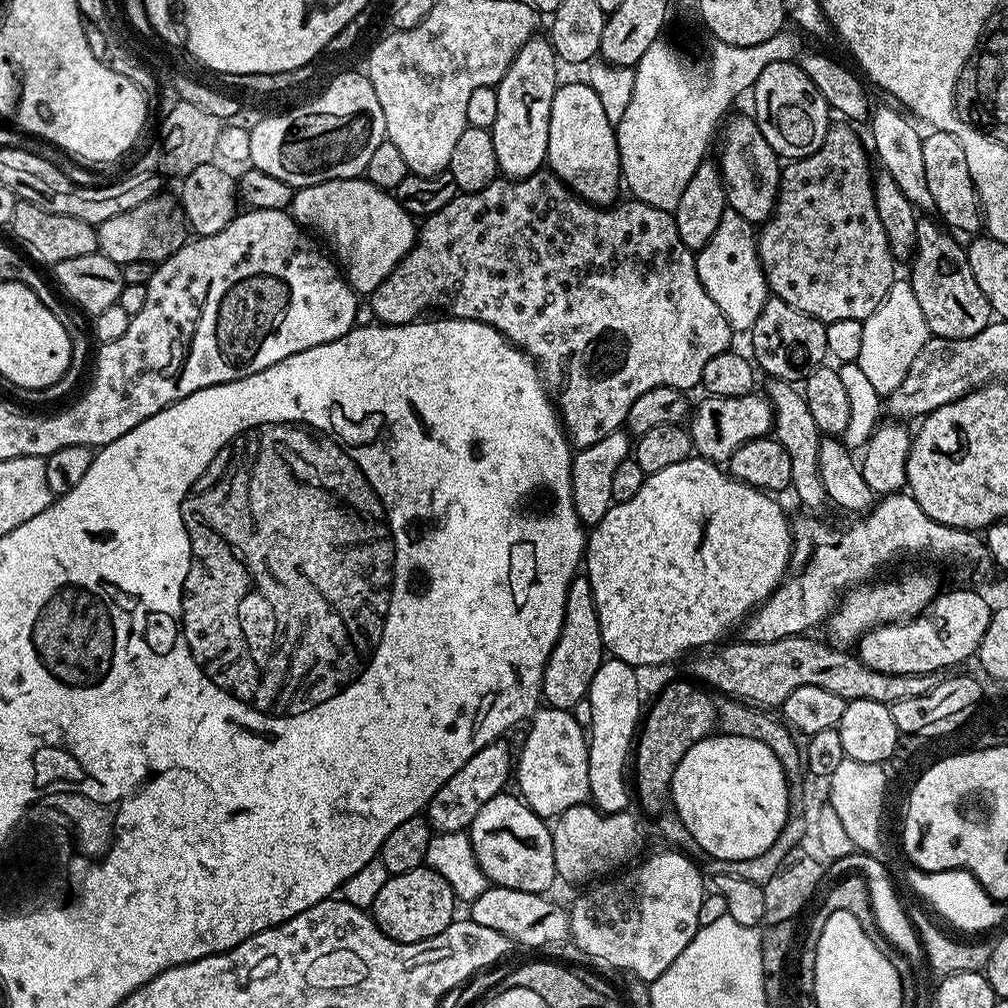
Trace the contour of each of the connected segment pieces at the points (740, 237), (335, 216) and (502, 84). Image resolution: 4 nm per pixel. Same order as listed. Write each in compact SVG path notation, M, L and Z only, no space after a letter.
M726 207L713 237L695 253L698 278L706 294L714 298L714 306L722 310L726 322L736 334L751 333L754 322L758 322L758 314L762 314L762 306L770 298L768 283L760 268L760 257L756 255L757 239L754 224Z
M366 178L331 180L314 186L306 186L293 193L290 214L301 227L312 227L330 244L329 249L343 268L345 280L360 296L370 296L388 277L397 262L412 249L418 235L415 219L404 210L395 195L374 186Z
M535 36L523 44L496 86L498 113L490 131L494 138L495 158L507 179L529 177L541 171L547 161L550 110L560 84L558 66L560 62L551 41Z

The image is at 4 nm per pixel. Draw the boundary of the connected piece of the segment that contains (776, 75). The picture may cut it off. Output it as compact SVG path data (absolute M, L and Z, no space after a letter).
M783 60L782 62L770 62L762 74L758 74L755 88L751 89L752 104L756 107L754 117L756 124L761 128L762 136L766 142L776 151L778 157L785 161L800 160L803 156L814 154L822 146L830 127L830 109L826 98L818 94L818 86L806 78L806 74L800 68L799 63L792 60Z

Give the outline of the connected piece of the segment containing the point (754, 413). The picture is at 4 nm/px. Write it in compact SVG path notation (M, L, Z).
M760 394L722 398L705 395L700 405L695 405L690 416L690 444L696 447L695 455L713 462L728 462L739 447L748 440L767 437L774 428L772 404Z

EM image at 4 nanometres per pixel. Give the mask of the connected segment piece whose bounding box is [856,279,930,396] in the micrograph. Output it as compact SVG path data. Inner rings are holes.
M907 280L893 281L891 290L873 314L862 322L862 341L856 363L881 396L887 396L902 384L919 350L930 339L925 318L919 313L917 299Z

